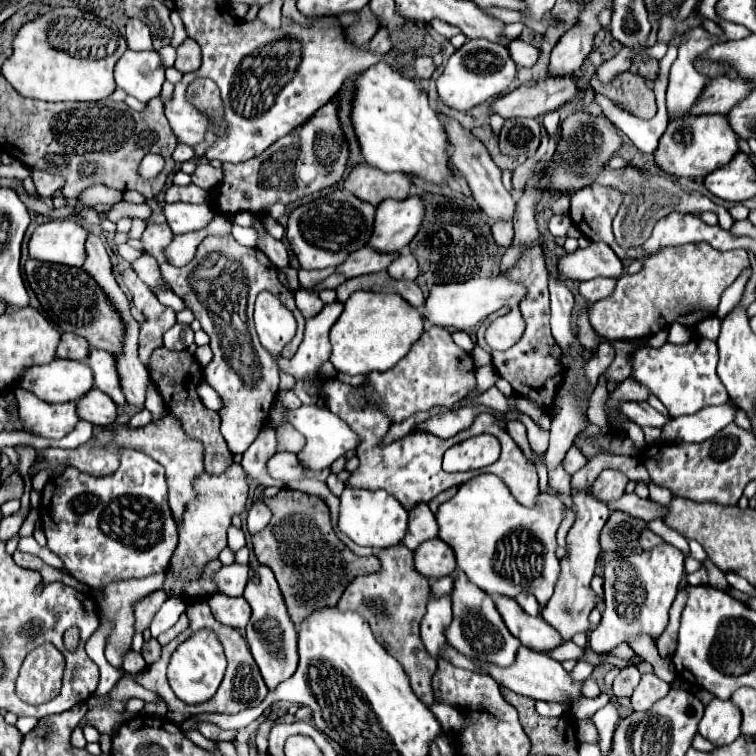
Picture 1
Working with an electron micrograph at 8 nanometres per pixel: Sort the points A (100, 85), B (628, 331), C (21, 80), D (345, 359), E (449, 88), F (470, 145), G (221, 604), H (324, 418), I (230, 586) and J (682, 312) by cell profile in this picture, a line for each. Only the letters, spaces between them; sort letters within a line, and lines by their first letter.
A C
B J
D
E
F
G
H
I

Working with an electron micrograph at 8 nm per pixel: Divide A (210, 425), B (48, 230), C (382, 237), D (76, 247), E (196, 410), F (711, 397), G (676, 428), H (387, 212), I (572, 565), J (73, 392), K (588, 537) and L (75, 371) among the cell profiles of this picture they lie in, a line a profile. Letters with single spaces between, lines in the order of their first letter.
A E
B D
C H
F
G
I K
J L

